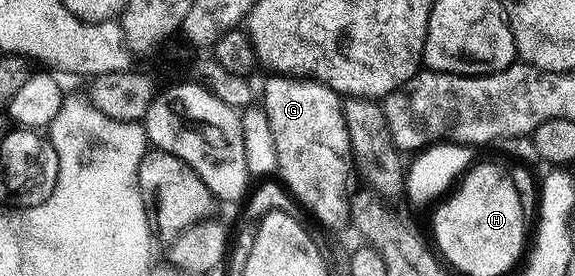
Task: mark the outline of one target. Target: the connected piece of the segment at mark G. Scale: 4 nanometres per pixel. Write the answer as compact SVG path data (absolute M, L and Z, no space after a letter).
M286 76L268 77L263 86L261 105L269 116L269 129L273 132L273 148L277 150L277 171L282 185L293 195L304 211L327 226L347 226L352 199L347 199L347 189L353 178L353 159L349 142L349 128L343 115L343 98L321 82Z

